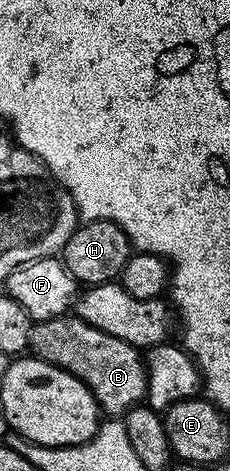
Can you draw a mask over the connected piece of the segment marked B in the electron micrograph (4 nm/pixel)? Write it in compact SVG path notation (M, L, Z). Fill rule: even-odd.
M74 314L32 323L29 342L30 355L73 374L90 388L100 413L108 417L122 417L146 397L147 366L140 349L113 334L105 334L105 330L97 330L97 326L89 326L89 322L81 322Z

